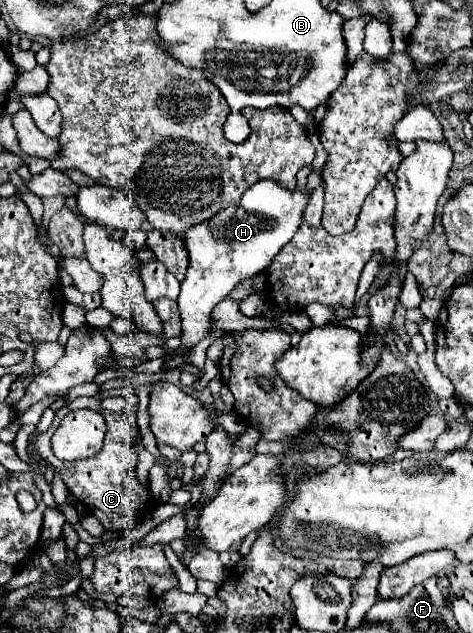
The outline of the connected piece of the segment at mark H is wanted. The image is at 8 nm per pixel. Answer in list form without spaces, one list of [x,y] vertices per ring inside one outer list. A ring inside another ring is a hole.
[[[263,179],[257,185],[249,187],[243,193],[243,199],[239,203],[231,203],[227,205],[223,211],[219,211],[219,215],[213,215],[211,219],[207,219],[207,223],[197,223],[195,227],[189,227],[183,233],[183,243],[187,247],[189,253],[189,267],[187,267],[187,277],[181,283],[181,295],[177,299],[179,303],[179,313],[181,313],[181,347],[185,347],[185,355],[201,341],[205,339],[205,335],[211,329],[211,313],[215,309],[215,305],[227,297],[239,281],[249,279],[257,273],[261,273],[263,269],[267,269],[273,261],[273,257],[291,241],[291,237],[295,235],[295,231],[299,229],[301,221],[303,221],[303,213],[305,207],[309,203],[309,193],[307,187],[281,187],[281,183],[275,183],[273,179]]]

